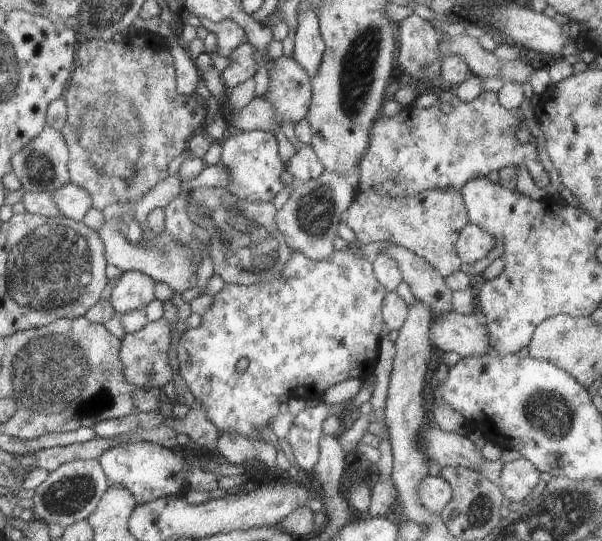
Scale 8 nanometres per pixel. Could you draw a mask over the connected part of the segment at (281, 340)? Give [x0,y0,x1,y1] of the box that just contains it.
[177,241,388,441]

